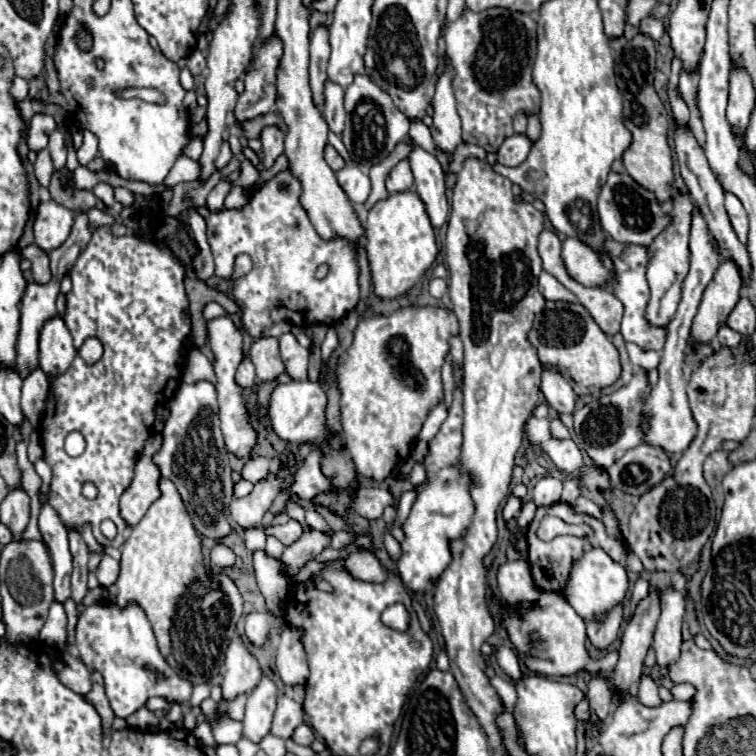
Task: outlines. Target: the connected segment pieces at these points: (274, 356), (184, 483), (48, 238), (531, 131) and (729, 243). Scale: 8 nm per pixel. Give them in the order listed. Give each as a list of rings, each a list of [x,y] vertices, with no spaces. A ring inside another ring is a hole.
[[[260,338],[250,346],[250,354],[252,354],[252,362],[256,366],[256,376],[260,382],[272,382],[286,372],[278,352],[276,338]]]
[[[200,380],[178,388],[178,396],[172,396],[172,412],[164,424],[162,438],[162,450],[152,460],[160,464],[162,476],[178,488],[198,534],[214,540],[230,534],[228,504],[232,502],[232,470],[220,432],[216,386],[212,382]]]
[[[40,202],[38,214],[34,220],[34,236],[36,244],[44,252],[52,252],[64,244],[64,240],[70,234],[70,228],[74,224],[74,214],[68,212],[68,208],[50,202]]]
[[[530,112],[528,114],[528,138],[532,140],[532,142],[536,142],[536,138],[540,136],[540,120],[538,120],[538,114],[536,112]]]
[[[674,122],[674,150],[676,150],[676,156],[678,156],[678,164],[680,164],[680,174],[682,174],[684,182],[686,182],[686,186],[688,186],[688,190],[690,190],[692,200],[694,200],[696,206],[700,208],[700,212],[702,212],[702,216],[704,216],[704,220],[706,220],[706,224],[708,224],[708,228],[710,228],[714,240],[718,242],[718,252],[720,252],[720,256],[726,258],[726,260],[730,260],[730,258],[736,260],[736,264],[738,264],[738,268],[740,268],[740,272],[742,272],[742,278],[744,278],[744,282],[746,282],[746,280],[748,280],[748,272],[750,272],[748,250],[746,250],[746,246],[738,240],[736,232],[734,232],[732,226],[730,226],[730,220],[728,220],[728,214],[726,214],[726,208],[724,208],[724,188],[720,186],[720,182],[716,180],[714,172],[710,170],[708,160],[706,160],[706,154],[704,154],[704,150],[700,148],[700,144],[696,142],[694,134],[690,132],[690,128],[688,128],[688,126],[680,126],[680,124],[676,124],[676,122]]]

